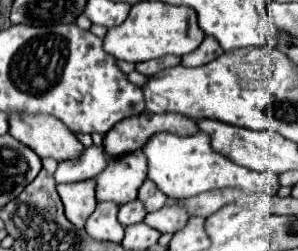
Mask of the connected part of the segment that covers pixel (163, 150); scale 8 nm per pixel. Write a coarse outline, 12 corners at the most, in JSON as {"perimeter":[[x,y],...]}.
{"perimeter":[[156,133],[148,179],[172,199],[238,187],[274,195],[272,173],[216,153],[204,133]]}

